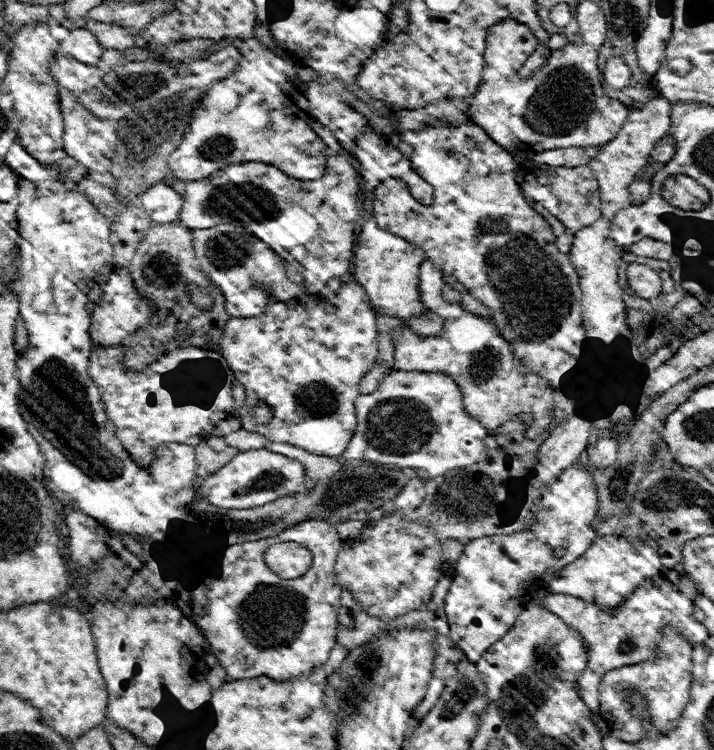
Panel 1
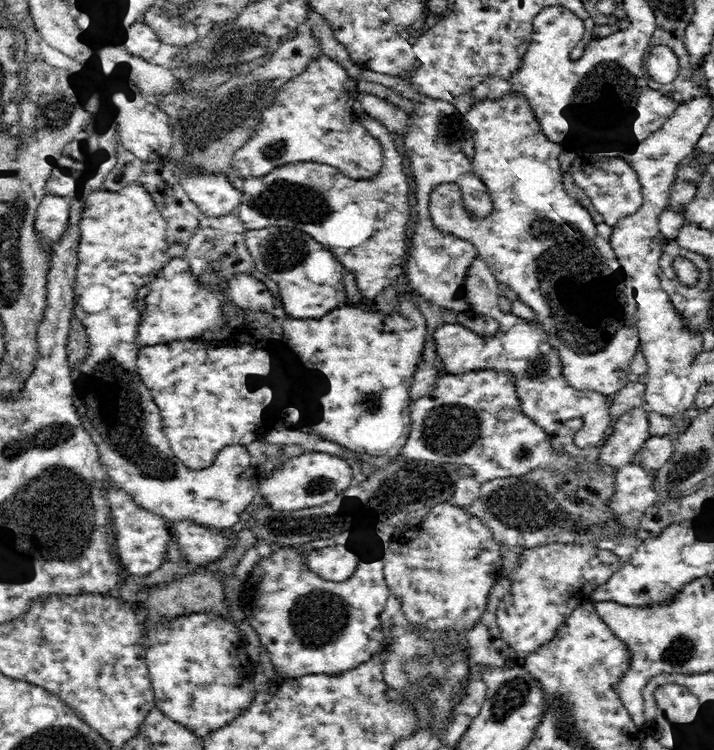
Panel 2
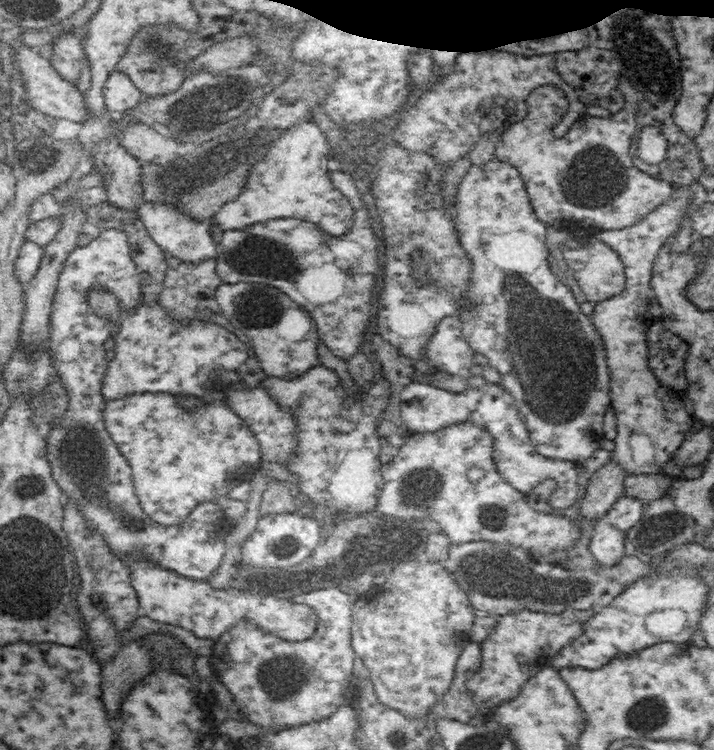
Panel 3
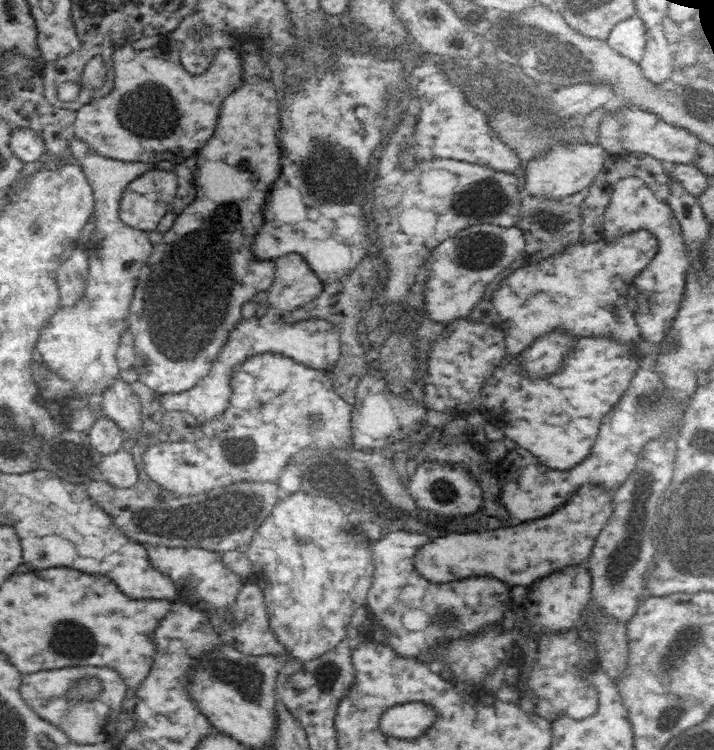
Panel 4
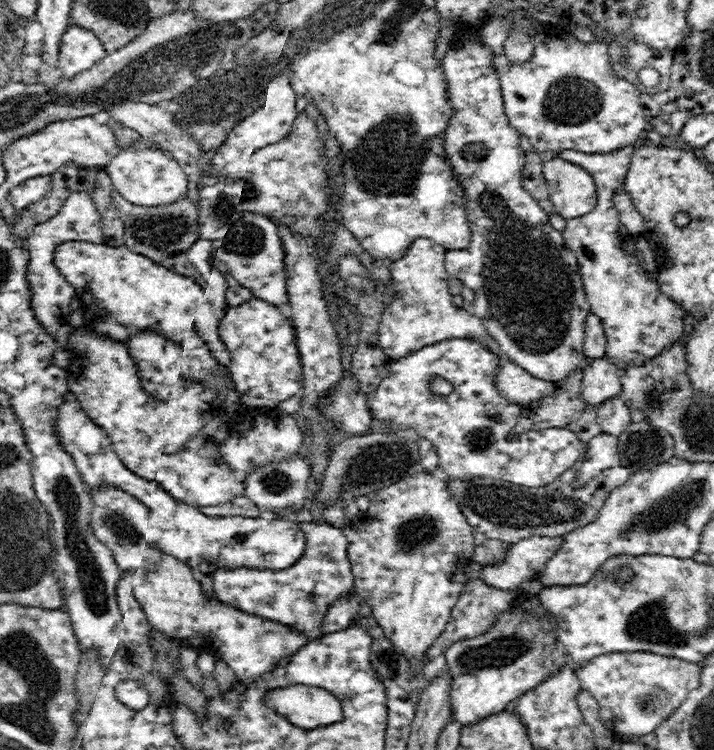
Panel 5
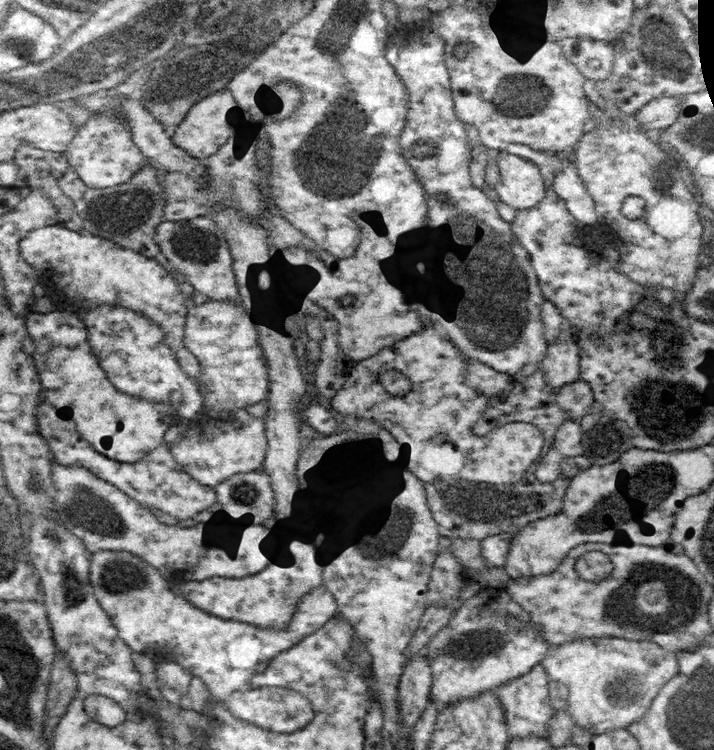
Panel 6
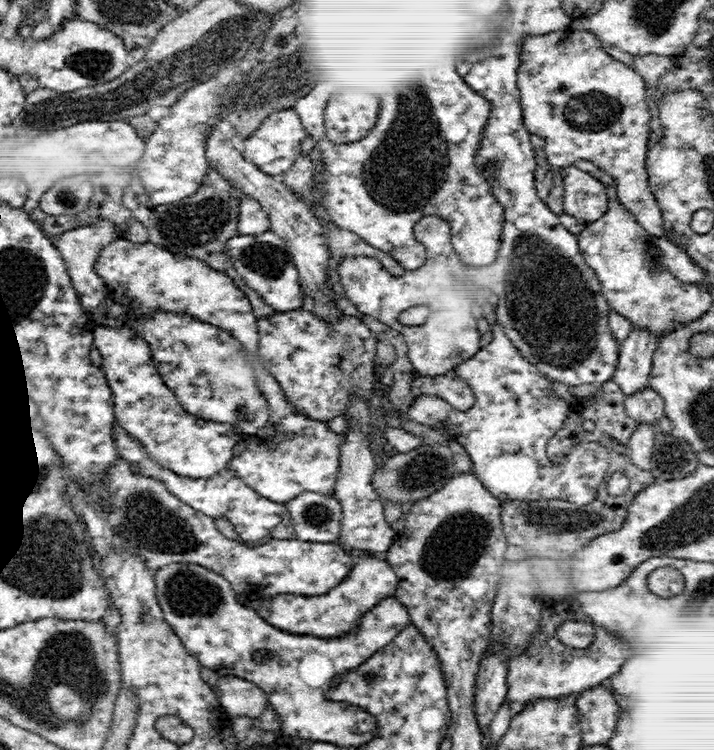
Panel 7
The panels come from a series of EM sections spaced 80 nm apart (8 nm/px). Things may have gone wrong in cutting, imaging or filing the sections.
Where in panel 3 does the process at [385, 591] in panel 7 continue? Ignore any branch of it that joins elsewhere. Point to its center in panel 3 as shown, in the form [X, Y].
[275, 682]

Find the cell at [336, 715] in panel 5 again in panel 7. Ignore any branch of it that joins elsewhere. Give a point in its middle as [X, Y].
[297, 671]

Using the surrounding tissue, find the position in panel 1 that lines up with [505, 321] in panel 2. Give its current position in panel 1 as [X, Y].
[452, 317]

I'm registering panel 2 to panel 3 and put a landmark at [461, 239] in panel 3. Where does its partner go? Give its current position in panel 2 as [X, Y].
[487, 178]

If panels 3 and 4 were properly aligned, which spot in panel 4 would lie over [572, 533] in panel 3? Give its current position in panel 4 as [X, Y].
[159, 463]

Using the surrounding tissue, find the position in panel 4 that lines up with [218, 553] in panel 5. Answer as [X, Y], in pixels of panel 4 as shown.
[499, 566]

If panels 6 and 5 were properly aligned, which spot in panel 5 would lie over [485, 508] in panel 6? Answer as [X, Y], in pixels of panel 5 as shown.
[520, 514]

